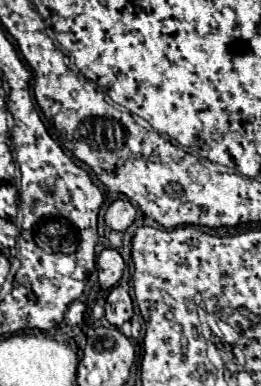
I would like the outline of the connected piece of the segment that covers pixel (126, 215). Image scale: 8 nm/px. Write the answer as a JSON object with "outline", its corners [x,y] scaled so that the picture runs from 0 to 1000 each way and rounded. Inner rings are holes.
{"outline":[[[437,521],[406,547],[406,583],[437,598],[483,598],[521,562],[521,536],[498,521]]]}

